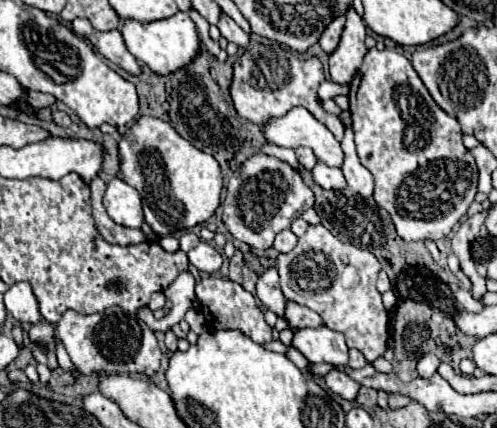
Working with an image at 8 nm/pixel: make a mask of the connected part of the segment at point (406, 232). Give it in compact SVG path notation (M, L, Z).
M392 49L366 53L348 97L360 163L372 173L374 201L390 213L396 233L404 241L446 237L468 211L478 185L476 159L462 143L458 119L436 105L410 61Z

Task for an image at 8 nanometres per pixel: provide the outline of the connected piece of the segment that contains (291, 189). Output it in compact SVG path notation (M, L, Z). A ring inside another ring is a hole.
M256 153L248 157L230 177L228 193L222 203L222 221L234 239L248 243L254 249L270 249L274 237L290 229L292 221L298 219L308 207L314 207L316 195L302 181L300 173L288 163Z

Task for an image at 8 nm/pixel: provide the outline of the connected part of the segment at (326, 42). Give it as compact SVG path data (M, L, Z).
M340 15L340 17L336 17L326 29L324 29L324 33L322 33L322 37L320 37L320 45L322 45L322 49L326 51L326 53L330 53L330 51L334 51L334 47L338 45L338 39L340 39L340 33L342 33L342 27L344 27L344 15Z

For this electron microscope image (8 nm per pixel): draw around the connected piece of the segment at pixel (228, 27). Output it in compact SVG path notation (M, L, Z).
M224 11L220 13L218 29L220 29L220 33L222 33L228 41L234 41L234 43L240 45L240 47L248 47L248 35L246 35L246 33L232 21L232 17L226 15Z

